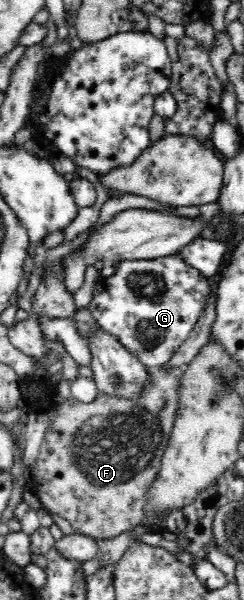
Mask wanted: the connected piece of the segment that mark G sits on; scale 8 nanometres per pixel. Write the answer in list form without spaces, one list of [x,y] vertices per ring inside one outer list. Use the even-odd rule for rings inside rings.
[[[181,256],[151,258],[148,260],[118,261],[115,274],[101,278],[94,287],[93,299],[88,310],[101,329],[117,338],[129,353],[148,367],[164,365],[175,355],[175,352],[189,337],[191,329],[205,307],[205,299],[211,293],[209,278],[205,278],[199,270],[185,264]]]

